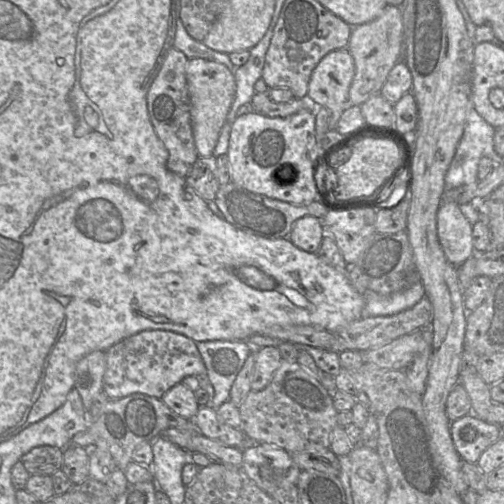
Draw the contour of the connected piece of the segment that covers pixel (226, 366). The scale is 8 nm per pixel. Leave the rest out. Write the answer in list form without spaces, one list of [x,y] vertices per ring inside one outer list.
[[[203,341],[196,346],[215,391],[209,406],[216,410],[229,400],[232,384],[251,349],[244,341]]]

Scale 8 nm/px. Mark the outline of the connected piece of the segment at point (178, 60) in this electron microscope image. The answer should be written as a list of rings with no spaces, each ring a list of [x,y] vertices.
[[[175,47],[170,48],[158,75],[154,79],[147,93],[147,108],[151,123],[157,136],[162,141],[169,153],[167,168],[183,178],[187,176],[192,166],[199,158],[194,142],[190,114],[190,95],[186,76],[187,62],[188,58],[182,51],[176,49]]]

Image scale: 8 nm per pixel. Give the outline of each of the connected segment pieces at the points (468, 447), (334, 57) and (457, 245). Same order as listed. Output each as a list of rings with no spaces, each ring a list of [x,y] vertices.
[[[472,413],[451,422],[450,434],[460,458],[475,464],[481,454],[502,437],[500,426],[485,422]]]
[[[348,48],[329,52],[312,72],[308,96],[329,111],[328,130],[335,130],[349,105],[349,90],[355,75],[354,58]]]
[[[442,201],[436,215],[437,236],[443,253],[454,266],[474,254],[473,225],[465,218],[457,203]]]

